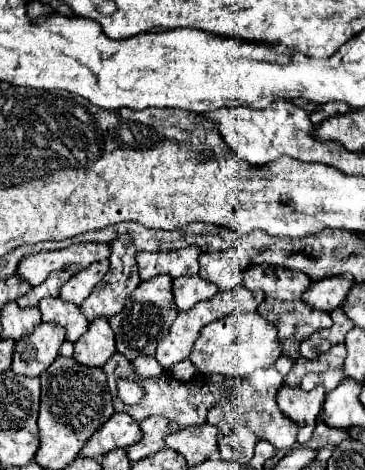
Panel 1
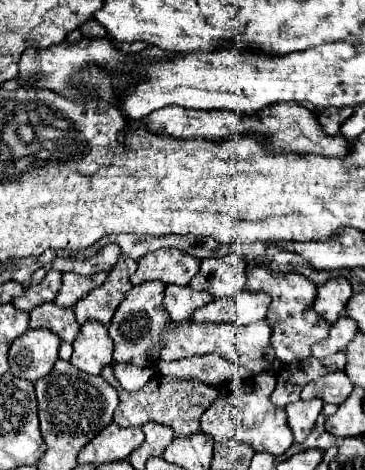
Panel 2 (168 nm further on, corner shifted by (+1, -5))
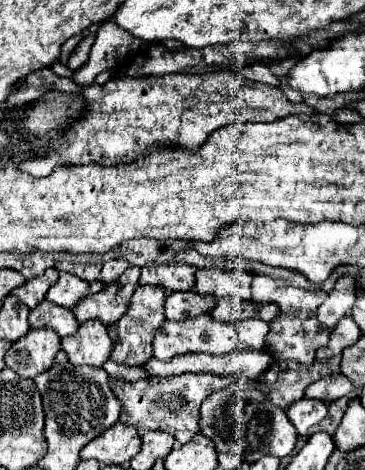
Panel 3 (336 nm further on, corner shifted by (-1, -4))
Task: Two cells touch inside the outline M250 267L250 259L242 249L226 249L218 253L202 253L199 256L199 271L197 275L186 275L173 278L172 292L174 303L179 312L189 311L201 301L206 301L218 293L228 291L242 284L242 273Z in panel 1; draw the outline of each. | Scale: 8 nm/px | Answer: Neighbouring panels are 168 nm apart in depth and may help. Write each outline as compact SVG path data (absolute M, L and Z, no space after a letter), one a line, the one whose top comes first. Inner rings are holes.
M226 249L199 256L197 275L210 281L220 291L242 284L242 273L250 267L250 259L242 249Z
M186 275L172 281L174 303L179 312L193 309L197 303L214 297L218 291L216 286L199 275Z

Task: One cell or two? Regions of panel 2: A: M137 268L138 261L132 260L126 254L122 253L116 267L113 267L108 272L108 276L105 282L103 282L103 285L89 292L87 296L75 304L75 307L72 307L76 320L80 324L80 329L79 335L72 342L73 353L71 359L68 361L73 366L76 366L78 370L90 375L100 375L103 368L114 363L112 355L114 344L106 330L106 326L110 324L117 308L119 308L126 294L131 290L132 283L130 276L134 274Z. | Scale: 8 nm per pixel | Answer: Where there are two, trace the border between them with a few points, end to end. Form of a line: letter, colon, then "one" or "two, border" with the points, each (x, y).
A: two, border (80, 325), (86, 319), (91, 318), (96, 319), (105, 326)

